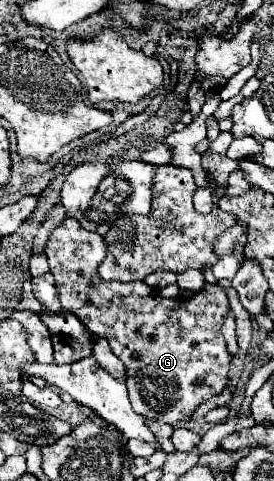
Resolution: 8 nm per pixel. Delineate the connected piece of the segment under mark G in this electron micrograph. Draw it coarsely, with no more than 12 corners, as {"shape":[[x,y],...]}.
{"shape":[[76,218],[44,252],[62,308],[124,362],[136,414],[174,424],[222,392],[228,298],[104,280]]}

